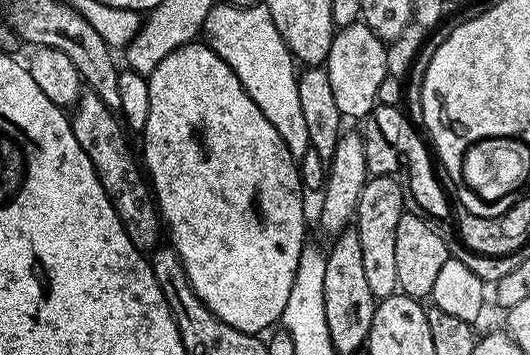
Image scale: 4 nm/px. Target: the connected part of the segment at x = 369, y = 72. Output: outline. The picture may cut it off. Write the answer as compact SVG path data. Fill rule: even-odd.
M362 21L339 28L332 36L327 69L330 86L334 93L334 102L338 104L341 116L345 120L368 118L377 105L378 87L382 79L389 75L388 51L385 40L380 39Z

